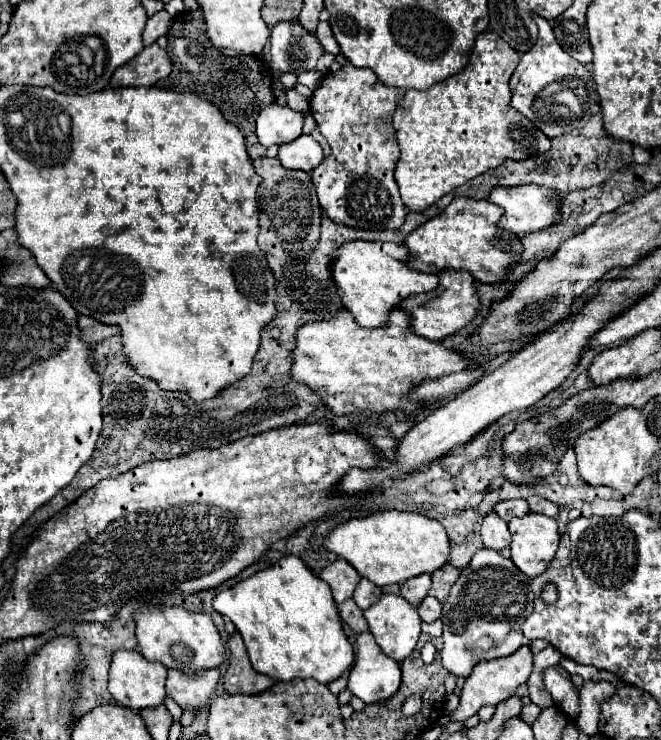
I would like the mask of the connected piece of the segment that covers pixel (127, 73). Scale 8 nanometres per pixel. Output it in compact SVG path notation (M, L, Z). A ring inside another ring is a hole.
M157 44L147 46L133 60L115 70L111 86L153 86L171 74L171 60Z

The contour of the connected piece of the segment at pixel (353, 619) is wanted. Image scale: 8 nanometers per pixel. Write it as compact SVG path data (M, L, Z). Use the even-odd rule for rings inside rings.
M347 600L347 602L339 604L337 608L339 608L339 616L341 616L341 620L343 620L345 624L349 624L351 630L353 630L355 634L363 634L363 632L369 630L363 612L359 610L359 606L357 606L353 600Z

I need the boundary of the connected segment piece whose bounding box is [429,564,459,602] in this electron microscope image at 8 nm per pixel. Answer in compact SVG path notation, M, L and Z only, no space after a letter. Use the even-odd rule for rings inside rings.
M447 564L443 570L439 570L439 572L433 574L433 586L431 586L429 594L431 594L433 598L445 602L447 596L449 596L449 590L451 590L451 586L457 582L457 578L459 578L459 570L453 568L451 564Z

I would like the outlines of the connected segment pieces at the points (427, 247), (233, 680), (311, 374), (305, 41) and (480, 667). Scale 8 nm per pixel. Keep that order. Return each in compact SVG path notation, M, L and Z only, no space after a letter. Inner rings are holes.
M459 196L441 214L417 226L403 244L409 248L411 270L419 272L439 272L439 268L465 270L479 282L501 282L505 278L507 266L515 264L521 254L519 236L513 232L503 232L497 228L503 210L489 200L473 200Z
M239 632L231 636L229 650L229 668L223 676L223 688L227 694L257 694L273 686L273 680L269 676L263 676L253 670Z
M337 310L335 316L321 322L307 322L297 328L295 348L291 354L291 380L297 380L311 388L321 400L325 400L325 406L335 416L351 416L351 414L363 414L371 410L373 414L395 410L395 408L407 408L407 392L411 386L419 384L419 380L425 378L439 378L451 372L463 370L467 364L465 360L449 350L443 348L441 342L431 342L423 336L417 336L409 326L409 316L401 310L391 310L387 326L379 328L363 328L351 320L351 314L347 310Z
M283 20L271 28L271 68L275 76L279 72L317 70L323 54L315 32L309 32L299 20Z
M521 646L517 652L513 652L511 656L505 658L495 658L495 660L487 660L483 664L477 664L471 672L471 676L465 680L463 688L461 688L461 702L459 708L455 712L449 714L449 720L467 720L469 716L477 714L479 708L483 706L497 706L499 702L507 700L509 696L515 694L515 690L527 682L527 678L533 672L533 654L529 646Z

